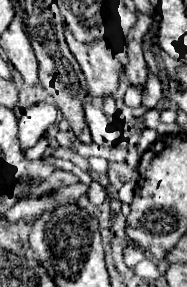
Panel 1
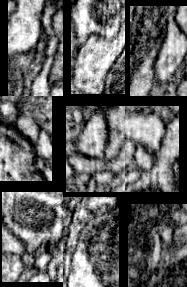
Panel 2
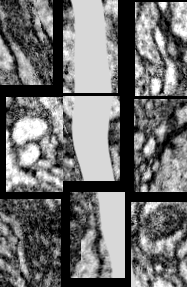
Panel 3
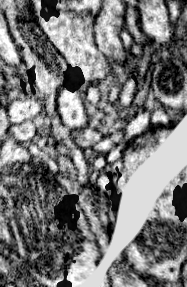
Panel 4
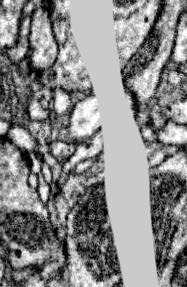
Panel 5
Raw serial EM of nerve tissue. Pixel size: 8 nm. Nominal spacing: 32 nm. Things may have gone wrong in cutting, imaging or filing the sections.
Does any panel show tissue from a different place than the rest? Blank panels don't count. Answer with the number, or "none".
none

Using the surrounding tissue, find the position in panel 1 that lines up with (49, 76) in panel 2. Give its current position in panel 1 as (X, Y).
(143, 77)

